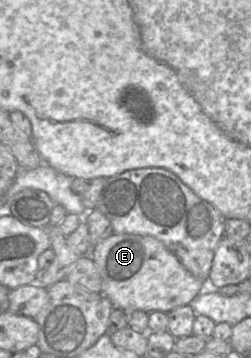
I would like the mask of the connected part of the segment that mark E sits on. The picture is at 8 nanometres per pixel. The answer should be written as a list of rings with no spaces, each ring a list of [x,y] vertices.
[[[112,234],[92,247],[91,258],[102,277],[101,293],[110,300],[113,309],[168,313],[179,306],[189,305],[199,295],[203,285],[203,281],[193,276],[162,242],[148,235]]]

